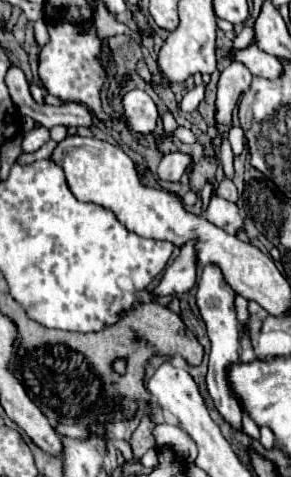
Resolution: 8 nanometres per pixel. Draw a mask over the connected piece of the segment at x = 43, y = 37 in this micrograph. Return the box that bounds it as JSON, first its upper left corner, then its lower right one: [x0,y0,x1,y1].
[34,19,49,47]

